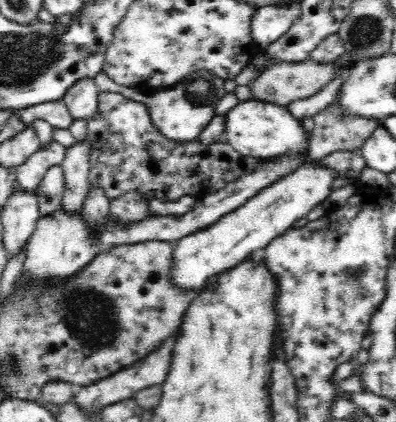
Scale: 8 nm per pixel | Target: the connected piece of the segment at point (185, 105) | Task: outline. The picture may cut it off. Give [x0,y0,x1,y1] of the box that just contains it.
[93,71,227,144]

